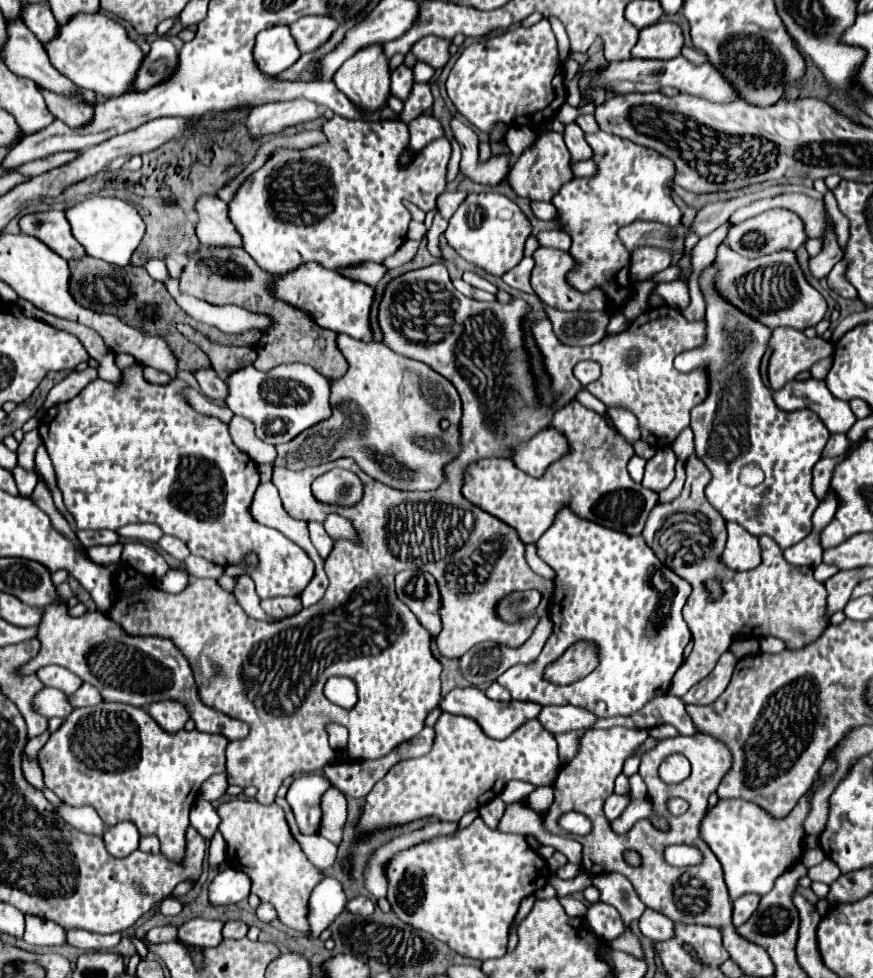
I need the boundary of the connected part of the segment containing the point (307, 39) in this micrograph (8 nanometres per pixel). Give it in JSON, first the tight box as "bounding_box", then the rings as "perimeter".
{"bounding_box":[291,16,339,52],"perimeter":[[[305,16],[291,26],[291,34],[299,46],[299,50],[305,52],[315,52],[333,36],[333,32],[339,28],[339,24],[329,18],[329,16]]]}

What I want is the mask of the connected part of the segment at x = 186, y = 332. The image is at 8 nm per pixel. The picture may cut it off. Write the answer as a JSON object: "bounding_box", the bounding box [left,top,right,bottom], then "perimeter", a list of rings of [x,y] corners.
{"bounding_box":[177,324,257,382],"perimeter":[[[179,324],[177,328],[179,328],[179,332],[183,336],[187,336],[193,344],[197,344],[209,356],[213,370],[225,382],[227,382],[227,378],[233,372],[237,372],[237,370],[253,364],[255,358],[257,358],[257,352],[253,348],[237,348],[237,346],[221,346],[221,344],[215,344],[215,342],[207,340],[201,332],[193,330],[187,324]]]}

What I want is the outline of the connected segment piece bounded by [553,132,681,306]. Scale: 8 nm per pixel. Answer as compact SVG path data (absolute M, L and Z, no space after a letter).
M597 132L587 136L593 148L593 160L599 170L593 178L573 178L553 198L553 204L561 210L561 226L573 238L571 254L579 262L577 270L569 274L569 282L577 290L591 290L601 286L611 306L621 306L627 298L621 298L629 290L629 254L615 236L615 228L631 224L635 220L655 220L669 226L679 224L681 210L673 202L673 176L675 164L667 156L639 146L627 138Z

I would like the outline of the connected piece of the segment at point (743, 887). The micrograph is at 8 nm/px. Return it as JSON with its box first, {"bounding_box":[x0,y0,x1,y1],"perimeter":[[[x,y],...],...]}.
{"bounding_box":[701,752,837,900],"perimeter":[[[831,752],[823,762],[811,788],[801,796],[795,808],[783,818],[775,818],[755,802],[747,802],[741,798],[719,798],[719,802],[713,808],[707,808],[701,820],[701,840],[711,848],[711,852],[721,862],[731,900],[737,900],[745,894],[765,896],[781,874],[793,868],[793,864],[801,862],[803,838],[805,838],[803,822],[811,810],[809,800],[823,784],[823,778],[831,776],[835,768],[837,768],[837,760],[835,754]]]}

